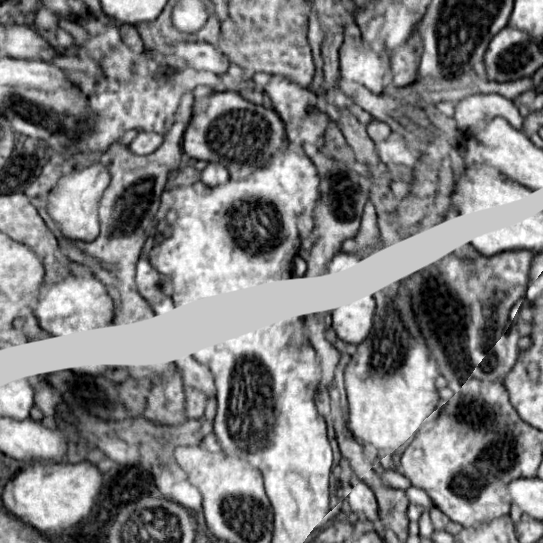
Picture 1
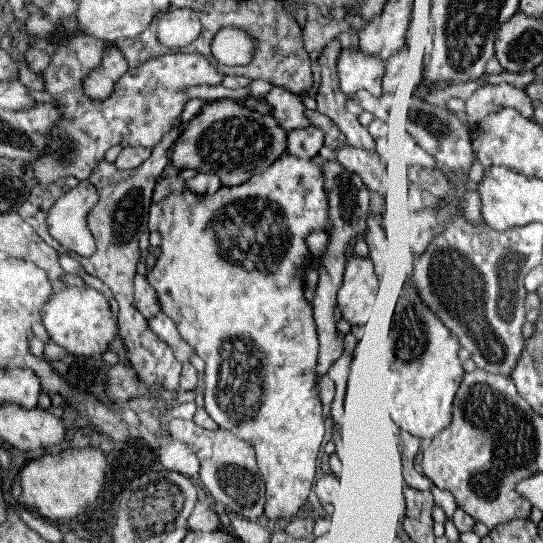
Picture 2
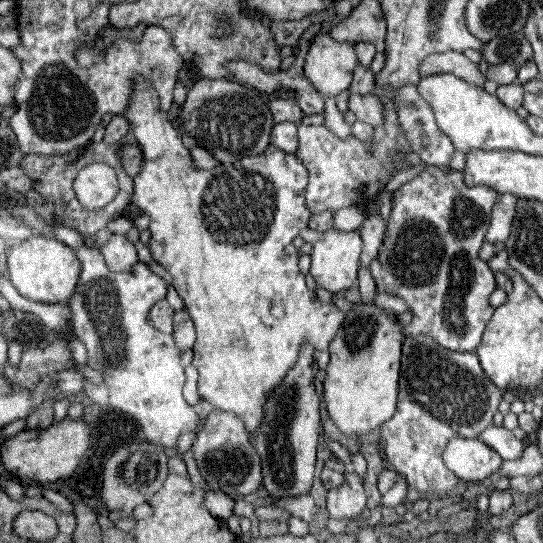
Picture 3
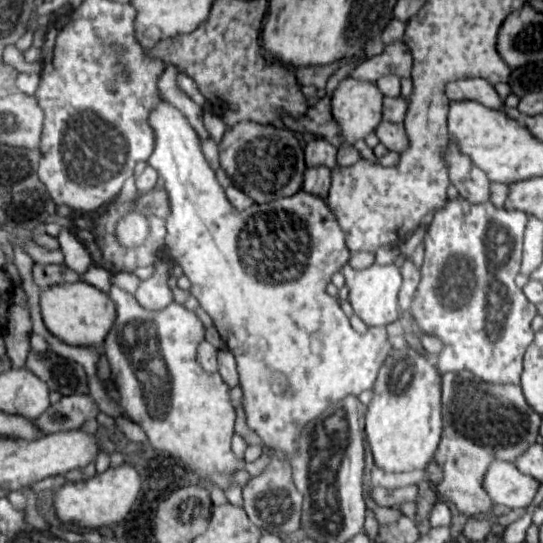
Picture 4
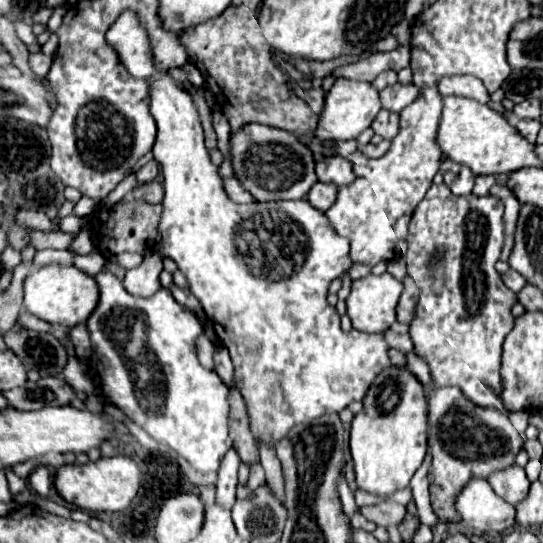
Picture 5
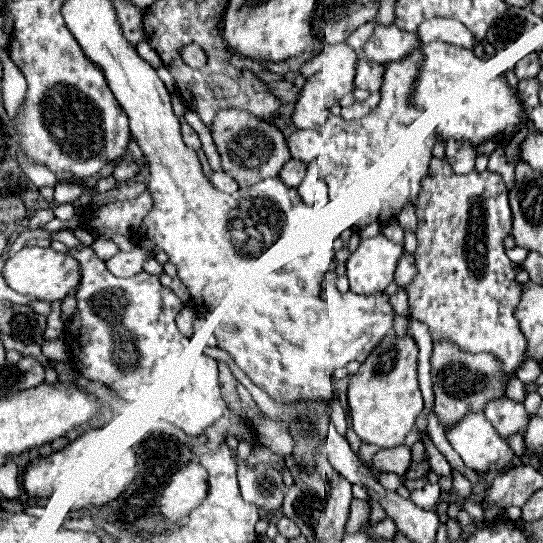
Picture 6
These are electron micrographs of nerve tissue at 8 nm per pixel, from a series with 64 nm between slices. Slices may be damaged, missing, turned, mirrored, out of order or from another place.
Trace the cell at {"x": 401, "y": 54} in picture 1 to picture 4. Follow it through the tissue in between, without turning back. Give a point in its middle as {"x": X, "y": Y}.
{"x": 391, "y": 86}

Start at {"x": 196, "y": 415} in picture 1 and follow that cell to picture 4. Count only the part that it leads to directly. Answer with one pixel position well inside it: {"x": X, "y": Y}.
{"x": 227, "y": 363}

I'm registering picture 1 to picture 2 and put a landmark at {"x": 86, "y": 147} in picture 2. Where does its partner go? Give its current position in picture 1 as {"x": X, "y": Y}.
{"x": 101, "y": 128}

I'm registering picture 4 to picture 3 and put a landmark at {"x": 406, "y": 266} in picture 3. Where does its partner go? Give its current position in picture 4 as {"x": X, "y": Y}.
{"x": 444, "y": 297}

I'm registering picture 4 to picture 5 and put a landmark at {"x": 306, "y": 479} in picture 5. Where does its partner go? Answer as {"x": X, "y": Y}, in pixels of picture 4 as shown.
{"x": 319, "y": 468}

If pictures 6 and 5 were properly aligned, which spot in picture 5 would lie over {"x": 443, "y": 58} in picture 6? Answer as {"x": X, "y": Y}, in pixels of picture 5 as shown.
{"x": 455, "y": 108}

